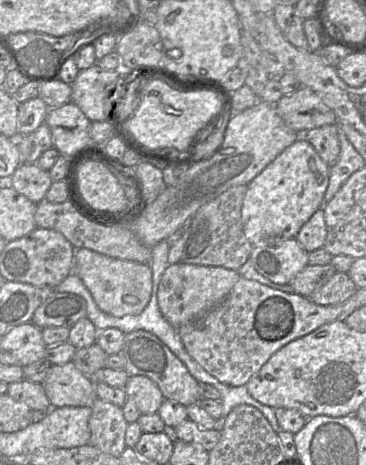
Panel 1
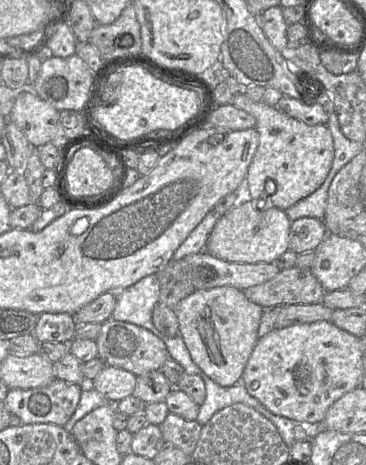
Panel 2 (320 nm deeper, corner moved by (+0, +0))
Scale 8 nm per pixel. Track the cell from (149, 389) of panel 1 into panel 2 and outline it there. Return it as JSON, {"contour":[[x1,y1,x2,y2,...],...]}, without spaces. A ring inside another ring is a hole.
{"contour":[[105,366,101,372,86,385,102,394,110,403,117,404,134,394,137,376,121,368]]}

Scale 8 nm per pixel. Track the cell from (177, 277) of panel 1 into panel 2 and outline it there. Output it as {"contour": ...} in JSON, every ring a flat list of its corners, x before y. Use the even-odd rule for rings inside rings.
{"contour":[[232,286,195,290,174,308,181,337,193,362,216,384,231,387,241,382,242,374,258,340,258,328,264,308,246,298,243,291]]}

